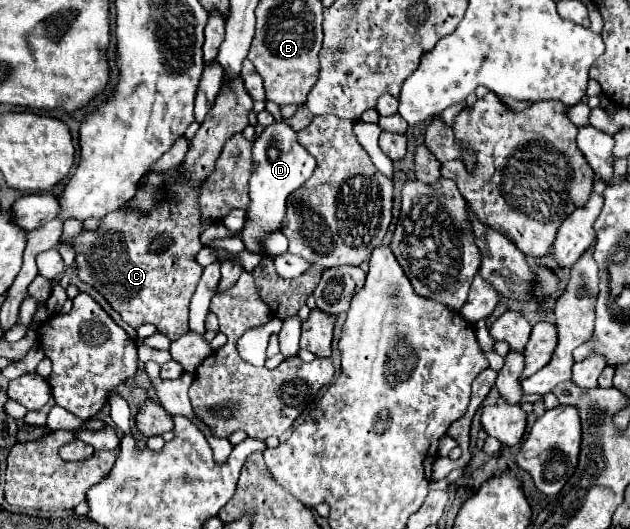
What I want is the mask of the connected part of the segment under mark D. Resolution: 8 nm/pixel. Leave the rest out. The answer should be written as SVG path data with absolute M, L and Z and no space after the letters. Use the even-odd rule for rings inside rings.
M287 121L273 123L265 127L259 139L253 143L253 177L249 179L249 205L245 209L245 225L241 229L241 241L247 251L259 253L261 257L267 255L265 251L265 237L273 231L279 231L285 217L285 201L287 197L299 189L313 173L315 161L313 157L295 141L297 131L293 131Z

